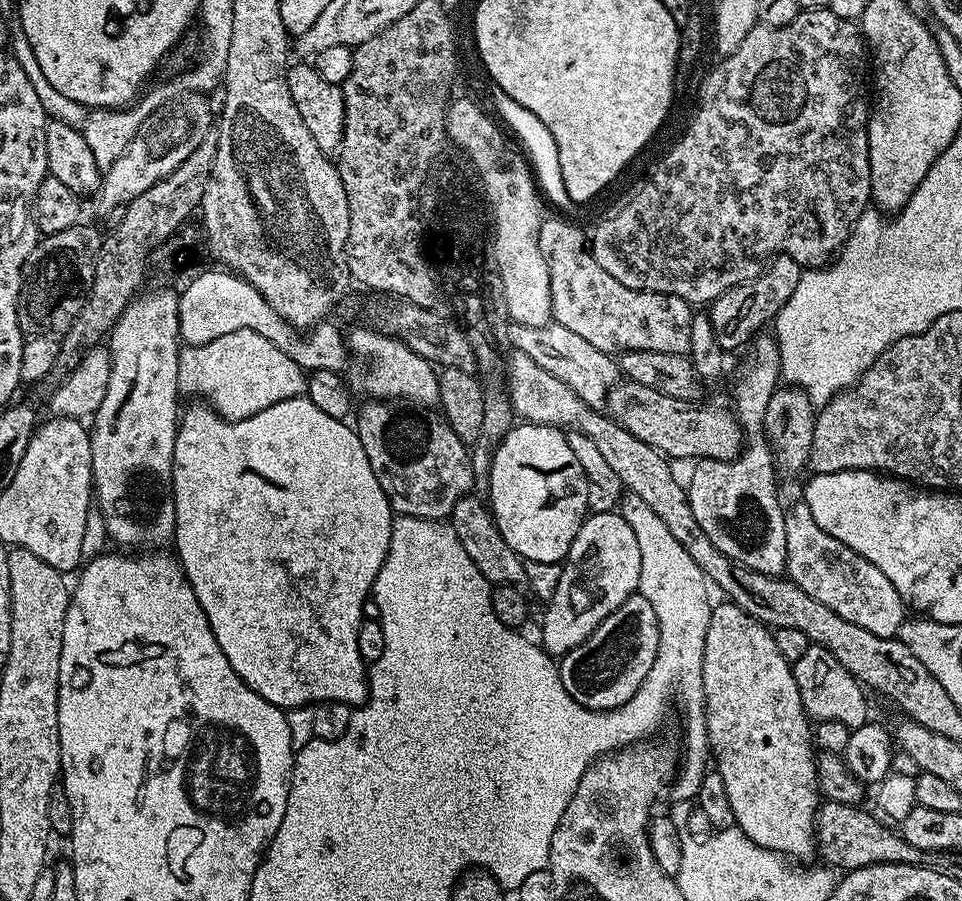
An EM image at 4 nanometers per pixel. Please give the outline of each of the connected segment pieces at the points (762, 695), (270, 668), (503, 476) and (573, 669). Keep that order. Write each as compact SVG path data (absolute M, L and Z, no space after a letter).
M731 602L717 603L710 614L710 626L706 630L704 639L704 661L702 662L702 682L704 683L704 717L708 719L708 747L714 757L715 771L722 774L722 782L726 782L726 795L730 797L730 806L734 810L736 827L742 829L746 838L758 842L758 846L768 848L772 852L789 854L793 852L797 856L797 861L808 862L811 856L817 855L816 846L816 813L819 812L822 803L820 786L818 783L818 769L816 767L817 753L814 751L814 728L804 712L802 698L798 694L798 684L794 682L792 664L774 646L772 632L760 621L754 619L750 614L746 614Z
M307 395L274 402L274 406L266 406L266 410L250 418L234 421L225 420L207 403L196 402L193 408L185 412L183 409L178 420L172 485L176 511L174 552L210 622L210 630L214 630L214 638L218 638L222 654L226 654L226 662L234 668L234 674L238 674L250 690L266 698L266 702L285 710L311 704L359 706L366 703L369 669L362 654L358 654L358 626L364 619L364 601L369 599L372 583L378 578L378 570L382 570L382 562L388 553L394 513L378 478L374 478L374 470L370 470L370 458L366 458L366 450L362 450L355 427L344 420L330 418L325 411L318 410Z
M517 423L501 439L493 454L489 470L489 488L492 517L496 520L506 546L530 562L561 563L567 557L570 546L589 515L588 490L590 483L578 459L568 445L568 437L561 429L545 424Z
M634 594L611 612L606 619L574 650L570 650L559 661L562 686L570 690L570 698L587 708L605 712L622 706L638 694L646 674L658 658L660 631L654 606L646 598Z

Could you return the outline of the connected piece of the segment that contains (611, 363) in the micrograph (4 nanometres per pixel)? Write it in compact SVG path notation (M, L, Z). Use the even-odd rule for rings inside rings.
M555 322L537 328L513 323L507 327L508 340L515 351L526 354L526 358L534 358L542 370L550 370L554 378L566 382L566 386L570 386L570 390L574 390L574 394L578 394L586 406L600 410L607 405L608 391L622 376L617 361L609 353L590 346L586 338L581 338L574 334L574 330L566 330L566 326Z

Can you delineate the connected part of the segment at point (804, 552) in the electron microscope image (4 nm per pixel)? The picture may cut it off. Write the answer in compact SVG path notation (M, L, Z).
M796 502L784 513L786 522L786 566L787 579L799 586L810 598L818 598L822 606L830 606L834 614L846 618L846 622L854 622L854 626L862 626L862 630L870 630L870 634L895 637L906 619L904 599L894 590L894 582L874 566L862 554L850 550L838 538L826 534L818 522L814 522L814 514L810 514L810 506Z

